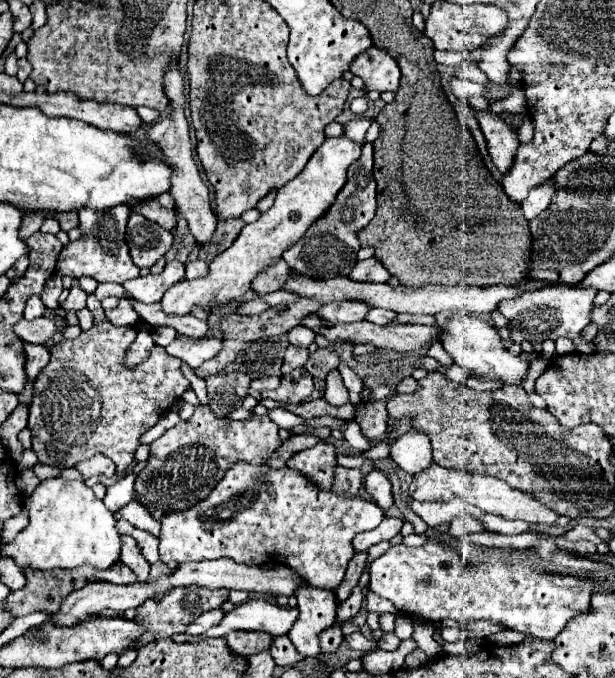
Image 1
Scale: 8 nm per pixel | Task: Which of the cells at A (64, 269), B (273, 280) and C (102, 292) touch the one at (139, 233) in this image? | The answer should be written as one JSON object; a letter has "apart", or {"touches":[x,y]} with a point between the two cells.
{"A":{"touches":[127,244]},"B":"apart","C":"apart"}

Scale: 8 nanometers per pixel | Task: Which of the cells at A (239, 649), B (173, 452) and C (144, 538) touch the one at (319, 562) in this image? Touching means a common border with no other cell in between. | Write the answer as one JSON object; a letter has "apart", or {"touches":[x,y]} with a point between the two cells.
{"A":"apart","B":{"touches":[215,484]},"C":{"touches":[158,547]}}

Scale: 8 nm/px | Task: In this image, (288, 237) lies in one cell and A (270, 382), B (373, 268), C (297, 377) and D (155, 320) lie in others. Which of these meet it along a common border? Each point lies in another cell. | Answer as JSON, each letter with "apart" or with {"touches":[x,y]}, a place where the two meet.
{"A":"apart","B":"apart","C":"apart","D":{"touches":[165,311]}}

